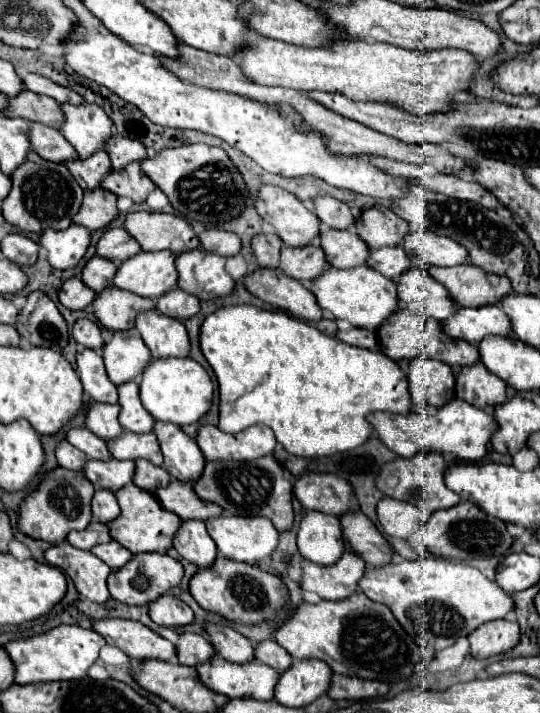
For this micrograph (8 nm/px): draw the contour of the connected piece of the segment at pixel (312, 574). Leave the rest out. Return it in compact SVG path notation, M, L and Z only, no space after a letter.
M345 550L341 560L331 566L317 566L301 558L301 580L303 590L319 594L323 600L343 600L357 592L357 582L365 574L363 558Z

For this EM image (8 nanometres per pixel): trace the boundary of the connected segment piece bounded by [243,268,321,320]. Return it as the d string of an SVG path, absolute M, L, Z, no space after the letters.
M257 268L243 278L245 288L271 304L301 320L319 320L321 308L315 304L315 296L299 280L285 276L279 268Z

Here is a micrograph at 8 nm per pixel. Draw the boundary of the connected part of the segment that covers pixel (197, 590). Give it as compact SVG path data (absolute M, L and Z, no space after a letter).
M217 556L215 566L199 568L193 574L189 582L189 592L201 608L211 610L227 620L235 620L243 624L255 624L255 622L271 618L281 606L287 604L287 598L289 598L287 588L277 576L263 572L261 568L253 564L239 564L223 556Z

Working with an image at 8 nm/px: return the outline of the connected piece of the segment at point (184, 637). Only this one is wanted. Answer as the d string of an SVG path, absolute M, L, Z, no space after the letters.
M193 632L179 634L179 642L175 644L175 650L177 650L179 664L185 664L185 666L195 666L215 656L213 646L203 636Z

